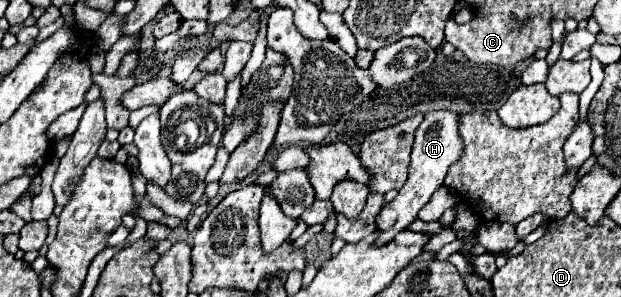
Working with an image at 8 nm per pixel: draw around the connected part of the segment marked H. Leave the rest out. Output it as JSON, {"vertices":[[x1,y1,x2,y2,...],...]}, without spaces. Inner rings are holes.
{"vertices":[[436,110,436,112,428,112,428,116,424,116,422,124,416,130,414,136,414,146,412,146,412,162,410,162,410,170,408,170,408,180,406,184,400,188,398,196,384,204,384,208,380,210,380,214,376,216,376,230,382,232,380,238,374,242,376,246,384,246,390,244,392,238,406,230,418,216,418,210,430,200,430,196,444,184,448,166,452,162,456,162,460,158,460,136,456,132,456,114,448,112,448,110]]}

